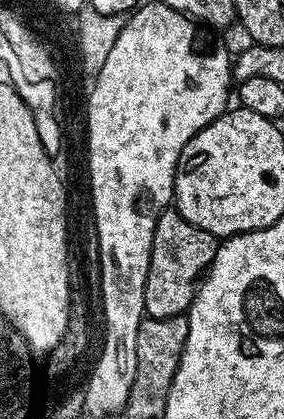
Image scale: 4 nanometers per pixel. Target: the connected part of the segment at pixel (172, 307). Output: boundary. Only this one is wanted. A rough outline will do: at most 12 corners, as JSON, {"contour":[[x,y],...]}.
{"contour":[[176,208],[155,224],[151,318],[185,314],[219,239]]}

